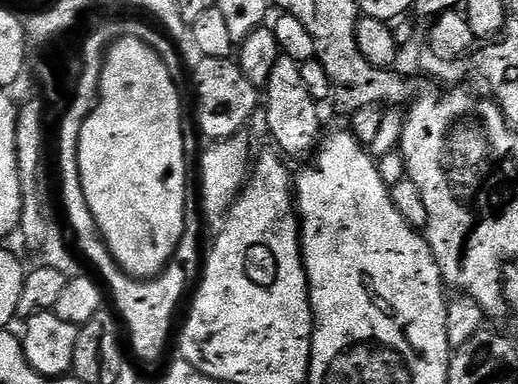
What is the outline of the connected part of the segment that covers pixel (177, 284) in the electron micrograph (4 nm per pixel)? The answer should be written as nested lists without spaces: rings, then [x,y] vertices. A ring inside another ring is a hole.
[[[98,230],[94,233],[94,257],[89,260],[93,268],[98,268],[97,276],[104,286],[105,292],[114,300],[114,305],[118,308],[117,316],[124,326],[124,333],[130,336],[128,349],[135,353],[142,361],[158,361],[162,357],[162,352],[166,349],[166,344],[171,344],[172,334],[176,329],[174,316],[178,313],[178,304],[182,301],[182,296],[186,293],[186,269],[179,263],[167,264],[157,276],[143,279],[141,276],[134,276],[126,273],[117,263],[114,256],[108,251],[104,243],[102,233]]]

